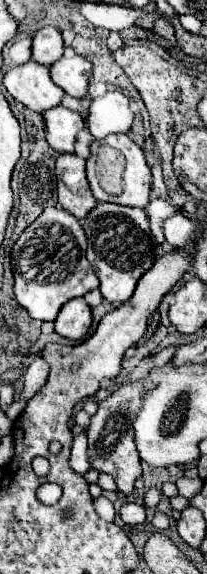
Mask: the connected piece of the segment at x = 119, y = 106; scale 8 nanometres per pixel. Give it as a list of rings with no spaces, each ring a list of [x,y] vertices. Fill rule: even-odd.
[[[119,90],[95,98],[89,106],[87,128],[97,140],[103,140],[107,134],[113,132],[129,132],[131,122],[133,112],[129,110],[129,98]]]

